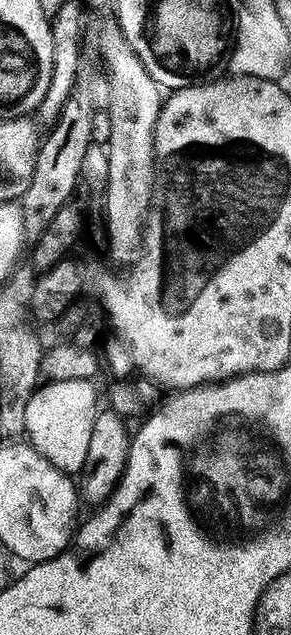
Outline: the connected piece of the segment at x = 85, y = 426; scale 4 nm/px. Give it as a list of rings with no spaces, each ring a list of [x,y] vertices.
[[[42,379],[28,396],[24,407],[23,440],[29,443],[32,457],[54,476],[66,482],[76,480],[87,462],[93,425],[99,419],[93,392],[85,380]]]

